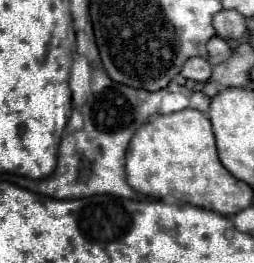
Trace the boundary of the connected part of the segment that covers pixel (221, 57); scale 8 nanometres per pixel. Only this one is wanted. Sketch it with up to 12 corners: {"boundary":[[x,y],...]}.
{"boundary":[[222,37],[208,41],[208,63],[226,61],[232,53]]}

